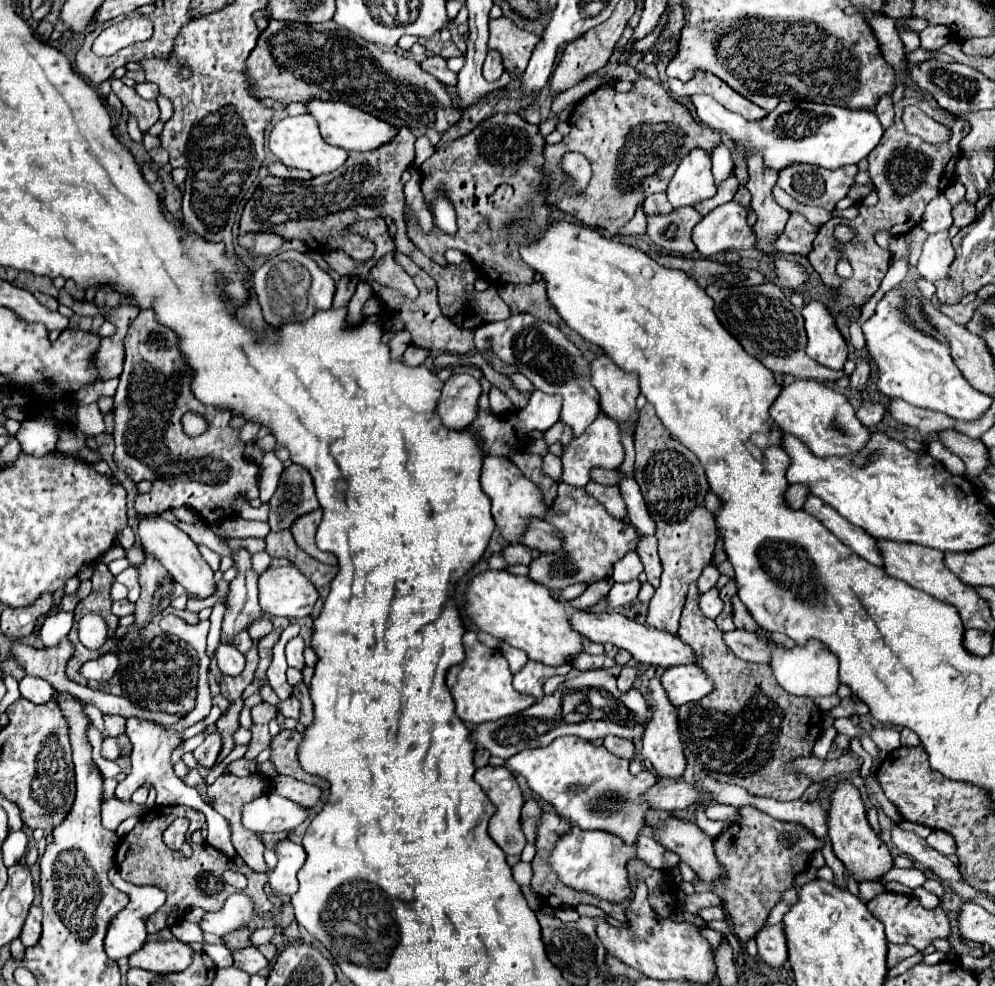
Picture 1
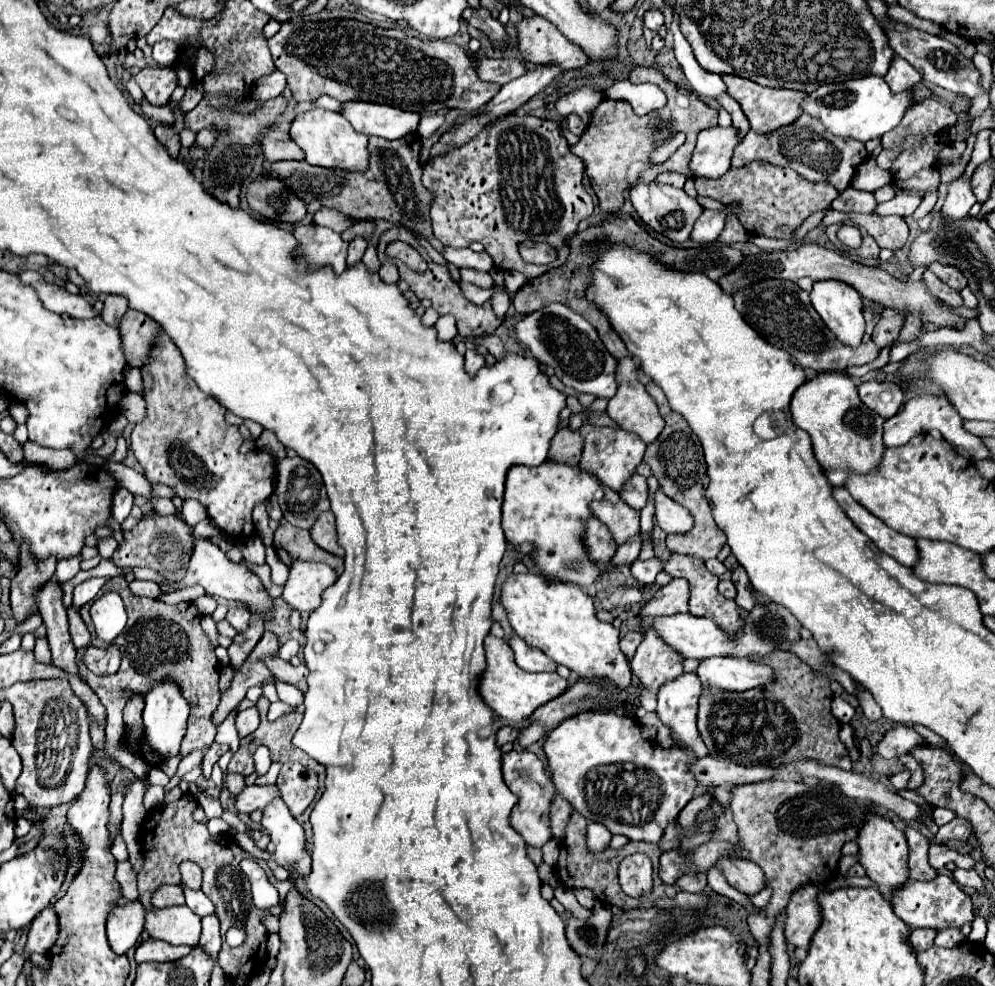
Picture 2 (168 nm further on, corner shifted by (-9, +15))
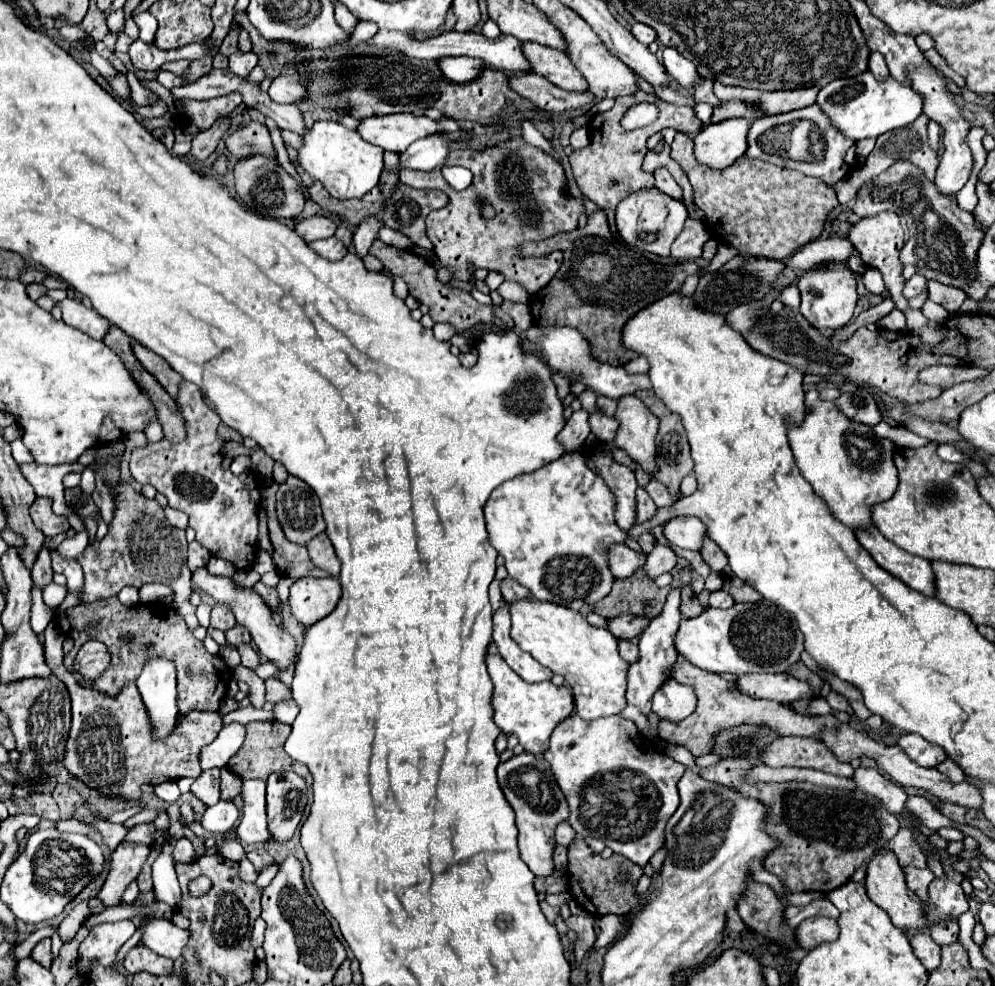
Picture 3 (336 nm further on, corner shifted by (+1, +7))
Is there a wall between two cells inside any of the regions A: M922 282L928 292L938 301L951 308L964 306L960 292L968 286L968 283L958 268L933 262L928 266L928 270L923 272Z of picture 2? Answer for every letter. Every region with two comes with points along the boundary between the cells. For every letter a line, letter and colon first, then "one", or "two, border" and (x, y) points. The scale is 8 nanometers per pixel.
A: two, border (928, 269), (948, 286), (959, 292)

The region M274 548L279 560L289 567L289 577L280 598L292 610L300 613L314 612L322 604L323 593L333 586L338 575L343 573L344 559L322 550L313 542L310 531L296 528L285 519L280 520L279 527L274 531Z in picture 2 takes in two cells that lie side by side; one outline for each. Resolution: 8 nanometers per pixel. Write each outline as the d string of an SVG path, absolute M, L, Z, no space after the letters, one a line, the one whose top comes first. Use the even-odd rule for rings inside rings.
M281 519L279 527L274 531L274 548L277 550L277 556L279 560L285 564L285 566L291 567L293 562L296 561L307 561L307 562L319 562L327 564L332 570L338 575L341 575L344 570L344 559L341 557L329 554L326 550L322 550L315 542L313 542L310 531L296 528L287 520Z
M296 561L288 569L289 577L280 598L300 613L317 610L322 604L323 593L338 577L335 570L319 562Z

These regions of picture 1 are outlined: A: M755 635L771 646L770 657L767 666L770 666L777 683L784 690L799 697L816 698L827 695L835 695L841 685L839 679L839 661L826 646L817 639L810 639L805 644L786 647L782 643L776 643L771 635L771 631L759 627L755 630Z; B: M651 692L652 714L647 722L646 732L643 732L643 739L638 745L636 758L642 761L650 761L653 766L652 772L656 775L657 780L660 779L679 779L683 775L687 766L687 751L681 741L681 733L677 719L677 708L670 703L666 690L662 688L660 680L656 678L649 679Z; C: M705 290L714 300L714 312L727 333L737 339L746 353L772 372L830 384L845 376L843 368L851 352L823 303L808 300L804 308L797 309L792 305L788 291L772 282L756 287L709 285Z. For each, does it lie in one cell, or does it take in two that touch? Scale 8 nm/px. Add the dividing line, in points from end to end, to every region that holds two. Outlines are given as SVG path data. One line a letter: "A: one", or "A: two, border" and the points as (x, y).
A: one
B: one
C: two, border (801, 309), (806, 333), (804, 351), (820, 364), (833, 370), (842, 370)

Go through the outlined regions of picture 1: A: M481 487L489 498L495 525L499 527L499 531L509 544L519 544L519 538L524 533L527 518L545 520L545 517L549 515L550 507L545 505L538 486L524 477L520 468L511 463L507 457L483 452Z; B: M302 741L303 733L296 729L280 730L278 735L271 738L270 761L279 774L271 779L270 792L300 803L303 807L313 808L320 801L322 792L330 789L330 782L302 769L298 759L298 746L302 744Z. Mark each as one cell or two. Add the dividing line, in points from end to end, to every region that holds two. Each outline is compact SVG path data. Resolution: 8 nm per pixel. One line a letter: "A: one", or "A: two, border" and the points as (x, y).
A: one
B: two, border (279, 774), (293, 776), (304, 782), (314, 784), (322, 791)

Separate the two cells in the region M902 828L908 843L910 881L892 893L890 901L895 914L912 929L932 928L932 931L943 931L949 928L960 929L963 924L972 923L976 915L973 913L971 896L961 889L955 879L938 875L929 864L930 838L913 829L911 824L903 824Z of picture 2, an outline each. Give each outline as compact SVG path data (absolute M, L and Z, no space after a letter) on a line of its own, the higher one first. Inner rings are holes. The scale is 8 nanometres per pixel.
M911 824L902 826L908 843L908 865L910 881L928 881L936 878L938 873L928 861L930 838L919 830L913 829Z
M937 875L928 881L907 881L907 884L892 893L890 901L895 914L912 929L932 928L932 931L960 929L963 924L972 923L976 917L971 896L961 889L961 885L955 879L946 875Z

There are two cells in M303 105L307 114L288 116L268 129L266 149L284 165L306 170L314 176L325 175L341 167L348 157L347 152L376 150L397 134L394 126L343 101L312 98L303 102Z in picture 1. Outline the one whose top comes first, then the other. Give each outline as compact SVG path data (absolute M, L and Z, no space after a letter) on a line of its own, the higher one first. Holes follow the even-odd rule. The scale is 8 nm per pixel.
M312 98L303 102L307 114L316 119L320 135L326 143L341 147L341 149L356 152L373 151L391 141L397 134L397 128L381 121L378 117L365 113L359 107L343 103L343 101L330 101Z
M304 114L299 116L288 116L268 129L266 133L266 149L274 159L281 163L300 170L306 170L314 176L320 176L330 173L345 163L348 157L347 151L326 143L320 135L316 119L312 115Z

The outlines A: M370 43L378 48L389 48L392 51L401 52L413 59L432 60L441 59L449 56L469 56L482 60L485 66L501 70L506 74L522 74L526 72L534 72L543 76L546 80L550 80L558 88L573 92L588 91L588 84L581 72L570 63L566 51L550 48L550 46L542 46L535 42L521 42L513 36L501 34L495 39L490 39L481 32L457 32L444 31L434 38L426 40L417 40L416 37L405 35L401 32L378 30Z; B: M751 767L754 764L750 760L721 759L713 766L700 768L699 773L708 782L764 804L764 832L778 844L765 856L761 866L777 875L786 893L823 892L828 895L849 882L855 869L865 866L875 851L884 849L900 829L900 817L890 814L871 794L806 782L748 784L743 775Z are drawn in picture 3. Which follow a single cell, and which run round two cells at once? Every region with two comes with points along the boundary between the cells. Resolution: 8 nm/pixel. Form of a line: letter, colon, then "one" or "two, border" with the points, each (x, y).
A: two, border (522, 42), (520, 45), (521, 51), (530, 71)
B: one

